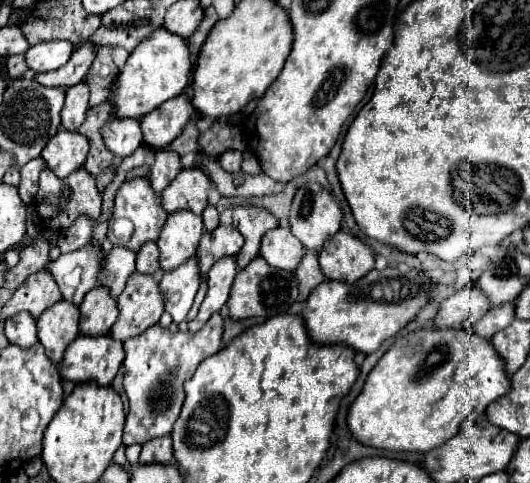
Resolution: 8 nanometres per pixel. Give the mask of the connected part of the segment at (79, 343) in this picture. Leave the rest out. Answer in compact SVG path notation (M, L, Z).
M80 334L74 342L70 342L60 364L60 374L62 378L72 382L94 380L100 386L106 386L114 380L122 360L124 346L110 334L102 336Z

